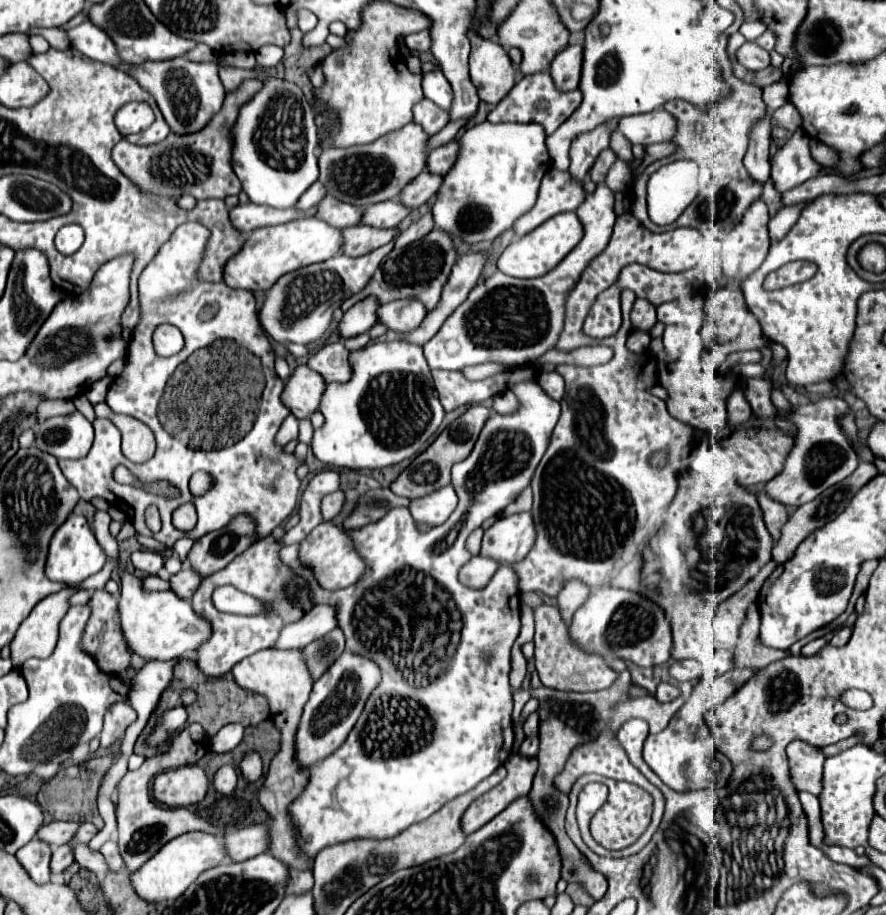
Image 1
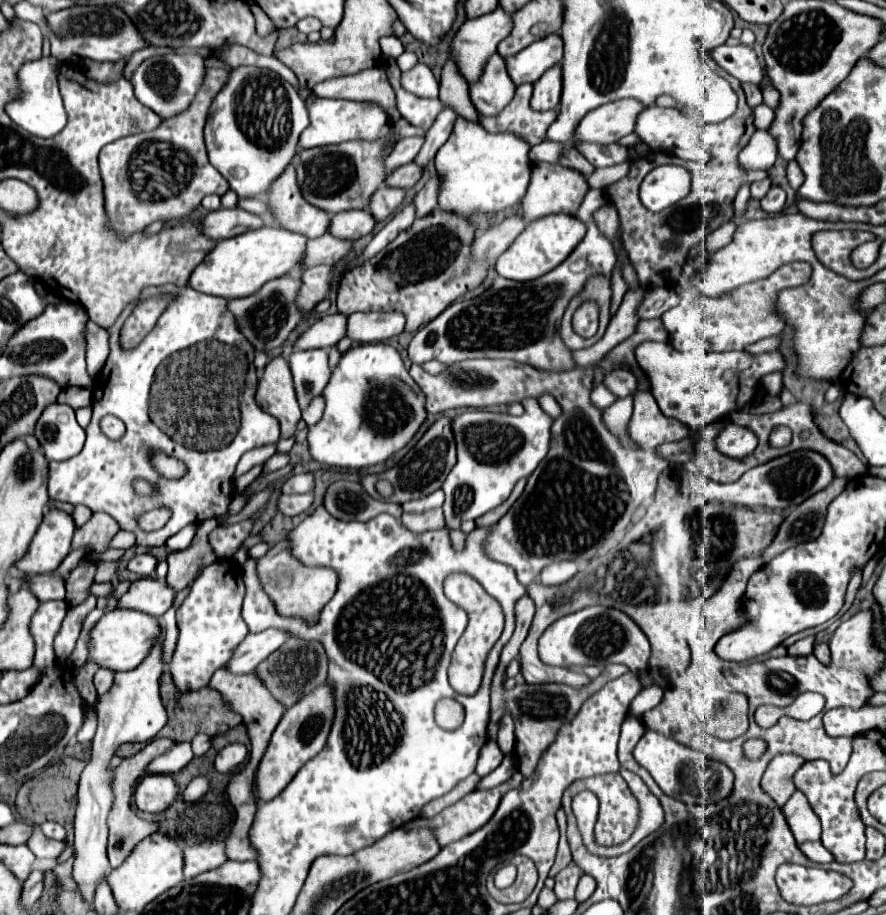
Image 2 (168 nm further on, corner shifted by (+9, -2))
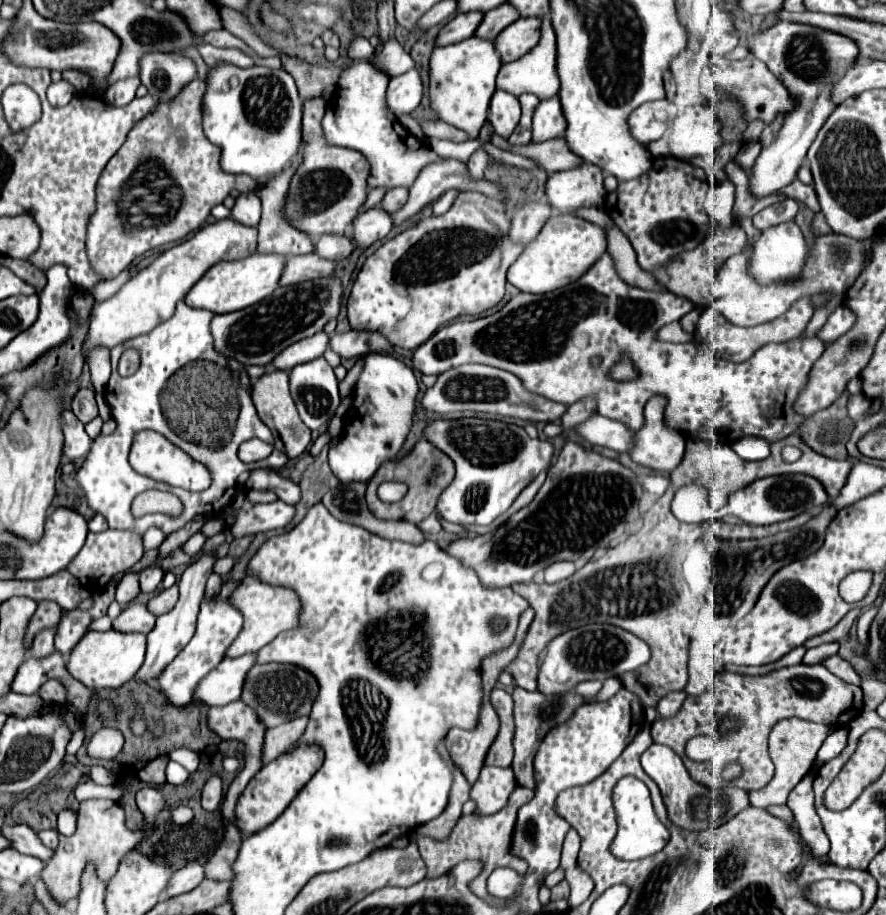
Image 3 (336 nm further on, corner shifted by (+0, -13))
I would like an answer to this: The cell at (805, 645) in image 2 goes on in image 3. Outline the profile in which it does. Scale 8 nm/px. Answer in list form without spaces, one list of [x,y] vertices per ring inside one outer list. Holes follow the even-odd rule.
[[[837,642],[821,644],[821,646],[817,646],[817,648],[811,648],[811,650],[807,650],[805,656],[803,656],[803,664],[821,664],[825,658],[833,656],[837,650],[839,650],[839,644],[837,644]]]

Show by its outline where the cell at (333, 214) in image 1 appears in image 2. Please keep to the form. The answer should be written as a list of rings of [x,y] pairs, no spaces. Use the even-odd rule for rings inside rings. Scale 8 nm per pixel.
[[[290,163],[284,173],[272,183],[266,203],[270,207],[270,215],[282,229],[302,233],[308,239],[320,237],[328,229],[330,215],[322,209],[316,209],[314,205],[308,205],[308,201],[300,197],[294,163]]]

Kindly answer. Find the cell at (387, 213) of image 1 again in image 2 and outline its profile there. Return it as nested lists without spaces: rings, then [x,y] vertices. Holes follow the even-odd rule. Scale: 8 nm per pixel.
[[[366,209],[364,211],[344,211],[344,213],[332,215],[328,233],[344,241],[356,241],[368,235],[374,229],[374,225],[376,221],[372,219],[372,215]]]

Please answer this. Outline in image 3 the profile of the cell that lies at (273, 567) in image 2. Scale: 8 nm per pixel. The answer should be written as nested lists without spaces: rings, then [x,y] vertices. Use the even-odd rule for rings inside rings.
[[[257,576],[243,578],[243,584],[231,594],[231,600],[243,612],[245,624],[243,624],[243,630],[237,636],[237,640],[227,650],[227,658],[235,658],[235,656],[241,656],[247,652],[257,652],[265,644],[275,640],[281,632],[293,630],[301,624],[301,600],[291,590],[293,588],[273,588],[271,584],[257,580]]]

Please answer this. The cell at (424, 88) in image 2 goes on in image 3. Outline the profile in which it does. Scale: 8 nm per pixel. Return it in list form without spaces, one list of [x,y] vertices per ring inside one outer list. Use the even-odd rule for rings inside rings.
[[[409,70],[401,76],[391,78],[387,88],[387,104],[393,114],[413,112],[425,96],[425,86],[417,70]]]

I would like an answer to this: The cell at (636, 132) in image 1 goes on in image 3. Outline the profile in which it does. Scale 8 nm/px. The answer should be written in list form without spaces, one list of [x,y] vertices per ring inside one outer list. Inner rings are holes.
[[[711,104],[691,106],[669,124],[663,138],[669,142],[671,156],[687,160],[707,154],[707,148],[719,148],[719,128]]]

